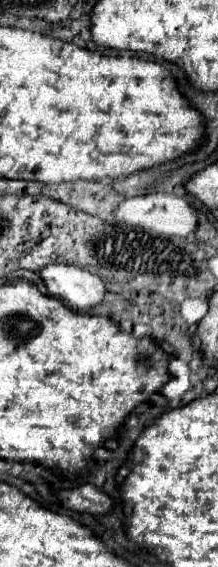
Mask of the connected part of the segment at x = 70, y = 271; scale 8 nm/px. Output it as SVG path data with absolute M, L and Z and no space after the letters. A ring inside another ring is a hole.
M50 264L40 272L40 276L44 278L46 288L52 296L62 298L78 310L90 310L100 306L108 294L104 282L98 276L78 266Z

